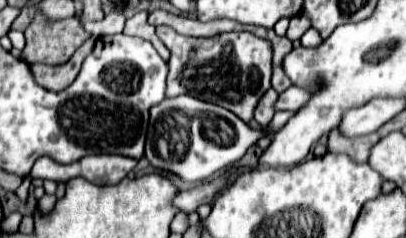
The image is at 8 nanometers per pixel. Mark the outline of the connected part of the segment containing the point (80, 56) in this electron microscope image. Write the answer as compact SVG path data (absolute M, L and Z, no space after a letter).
M81 48L81 50L77 50L77 52L71 56L69 62L59 64L59 66L55 66L55 68L53 68L53 66L41 64L45 76L35 74L35 80L37 80L43 88L49 88L49 90L61 90L61 88L67 88L69 82L75 80L75 74L79 72L81 62L85 60L85 56L87 56L91 50L93 50L93 48Z

